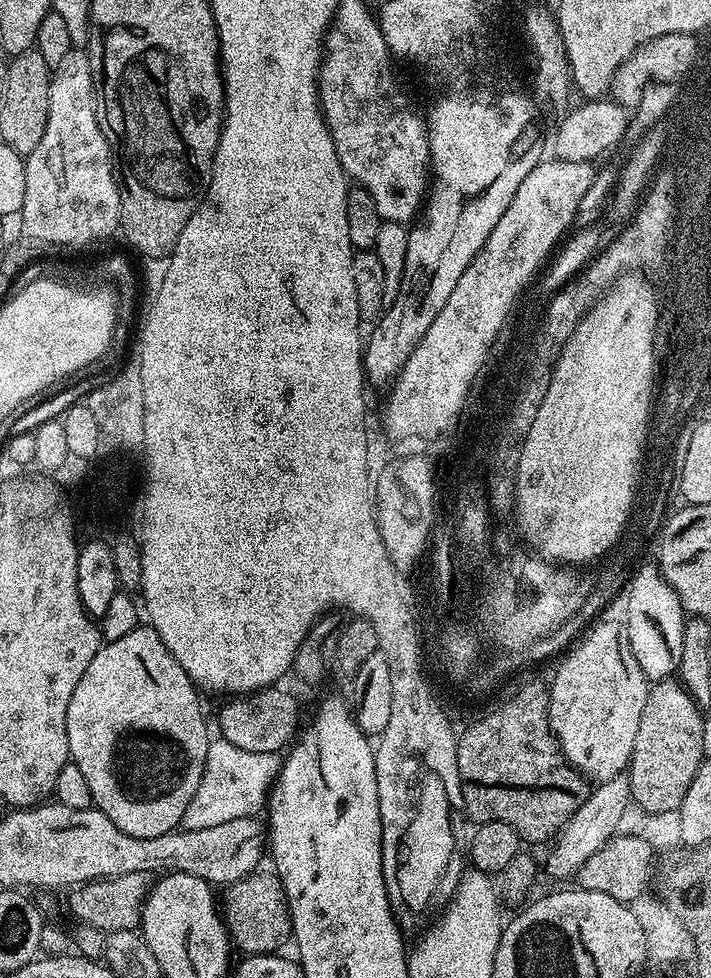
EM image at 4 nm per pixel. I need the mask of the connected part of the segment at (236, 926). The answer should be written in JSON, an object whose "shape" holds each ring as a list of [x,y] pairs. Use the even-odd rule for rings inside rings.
{"shape":[[[255,870],[231,885],[222,896],[222,915],[228,926],[228,935],[233,945],[241,948],[241,953],[250,956],[276,954],[281,951],[284,939],[292,936],[292,919],[288,909],[288,899],[280,877],[275,871]]]}

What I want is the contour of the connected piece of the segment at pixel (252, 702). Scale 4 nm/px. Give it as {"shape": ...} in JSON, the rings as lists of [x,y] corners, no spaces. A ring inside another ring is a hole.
{"shape":[[[280,686],[261,688],[247,696],[229,699],[220,712],[219,735],[226,742],[250,751],[279,753],[293,741],[292,734],[300,728],[300,704]]]}

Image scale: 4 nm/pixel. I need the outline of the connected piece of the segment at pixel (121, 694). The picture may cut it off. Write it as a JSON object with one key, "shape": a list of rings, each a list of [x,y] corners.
{"shape":[[[141,626],[130,630],[130,634],[125,634],[117,640],[109,640],[94,654],[90,666],[86,666],[86,674],[82,674],[82,682],[74,686],[74,694],[70,698],[70,706],[66,710],[66,738],[68,739],[68,754],[71,763],[82,770],[82,775],[86,777],[86,782],[90,785],[90,794],[92,803],[100,809],[102,814],[110,818],[110,822],[120,831],[133,836],[134,838],[158,838],[160,835],[166,835],[173,831],[181,823],[187,804],[194,796],[199,780],[202,778],[204,759],[207,756],[207,750],[210,743],[208,728],[204,725],[204,716],[200,713],[201,695],[198,693],[196,686],[182,666],[166,650],[162,638],[158,638],[156,631],[150,626]]]}

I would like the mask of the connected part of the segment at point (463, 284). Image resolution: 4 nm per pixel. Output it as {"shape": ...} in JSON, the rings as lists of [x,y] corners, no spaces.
{"shape":[[[544,158],[522,178],[522,186],[518,186],[518,194],[506,206],[506,214],[498,218],[498,226],[494,226],[474,262],[466,266],[466,274],[458,278],[450,302],[442,306],[442,314],[434,318],[430,330],[416,343],[416,349],[391,381],[392,393],[384,404],[386,435],[396,440],[440,436],[461,423],[456,417],[457,409],[473,372],[480,367],[485,345],[504,320],[521,281],[528,279],[540,257],[553,255],[552,247],[559,245],[573,227],[578,204],[598,175],[592,167],[586,161]]]}

